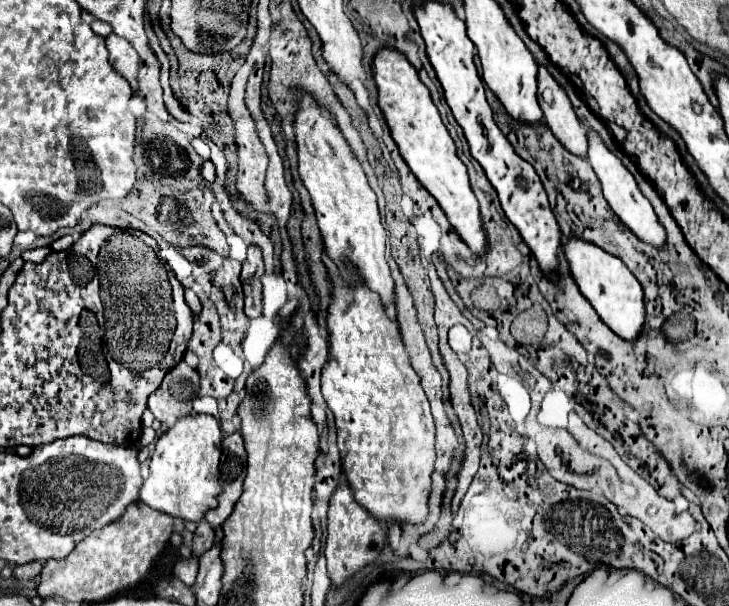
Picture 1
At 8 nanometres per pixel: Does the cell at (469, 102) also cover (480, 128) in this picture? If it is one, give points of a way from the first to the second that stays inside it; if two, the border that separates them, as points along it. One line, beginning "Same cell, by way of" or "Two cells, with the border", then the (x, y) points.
Same cell, by way of (472, 115), (476, 128)

